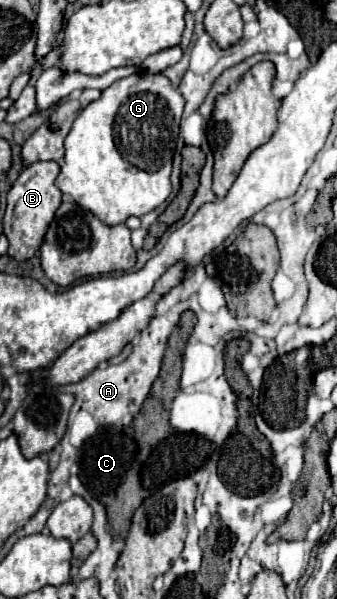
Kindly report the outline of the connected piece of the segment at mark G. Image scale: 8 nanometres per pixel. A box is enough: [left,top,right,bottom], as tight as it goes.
[56,73,184,225]

